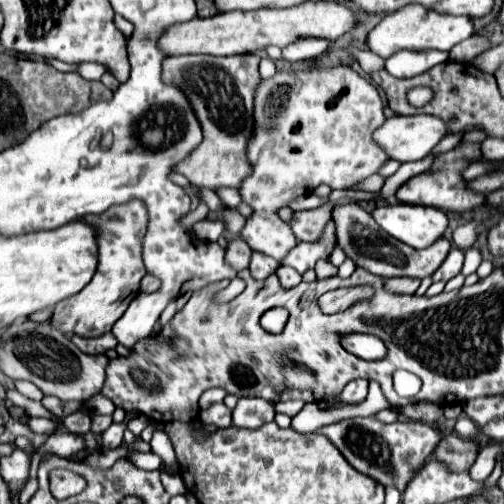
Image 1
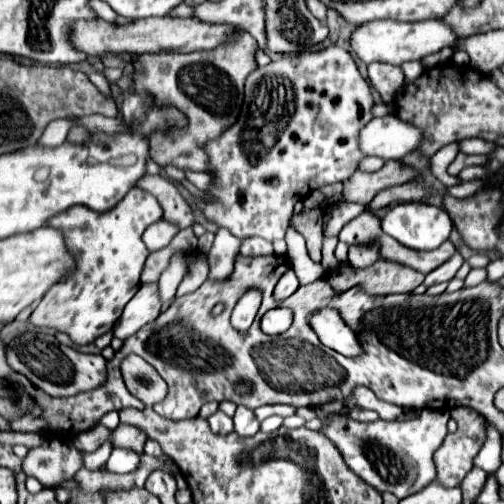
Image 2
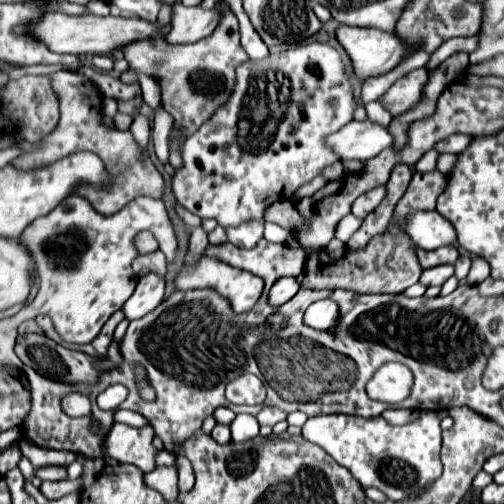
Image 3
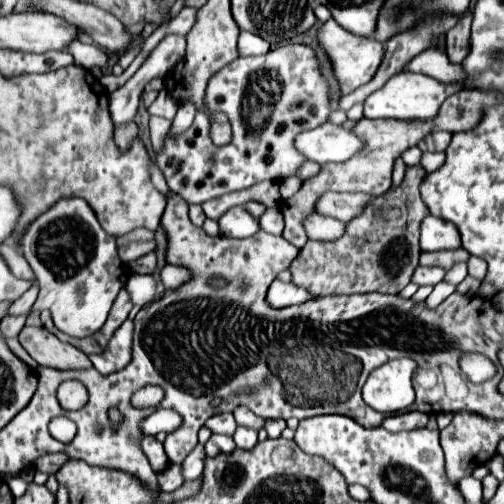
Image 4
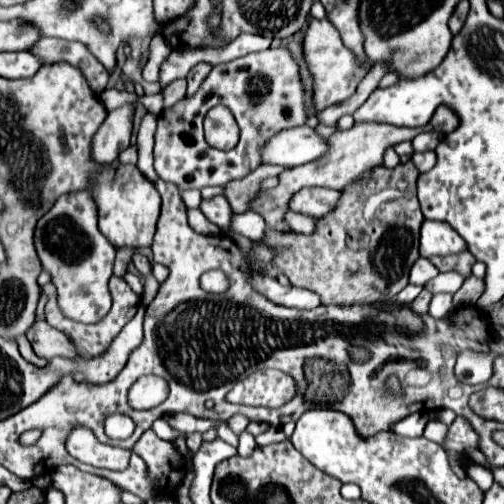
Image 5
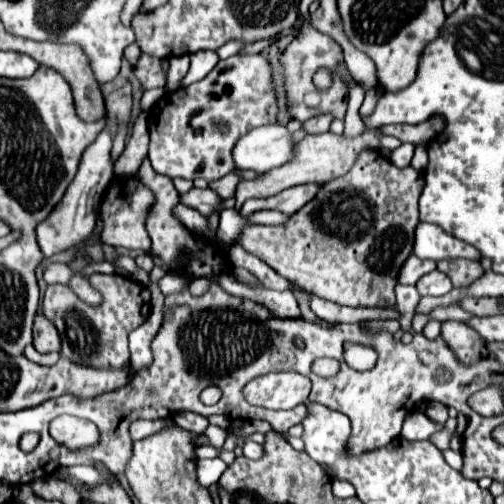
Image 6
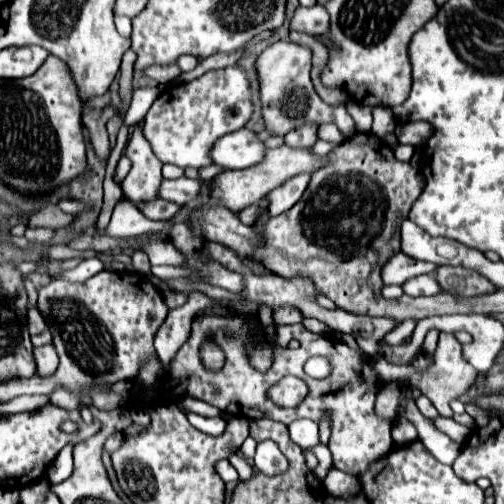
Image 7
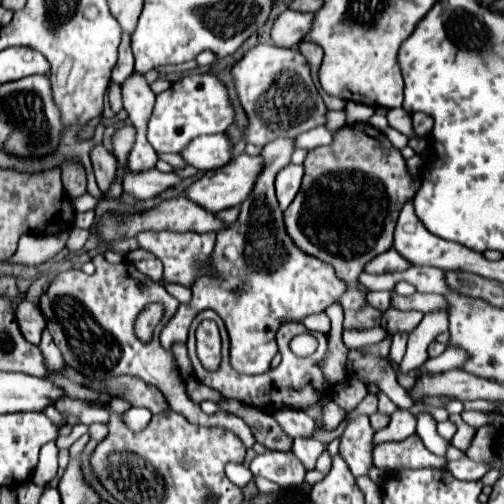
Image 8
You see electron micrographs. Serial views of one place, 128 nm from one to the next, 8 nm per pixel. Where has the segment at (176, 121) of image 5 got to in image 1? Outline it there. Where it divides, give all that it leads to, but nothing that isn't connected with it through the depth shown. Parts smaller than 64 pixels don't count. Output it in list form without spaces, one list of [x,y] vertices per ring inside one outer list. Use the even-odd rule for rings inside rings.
[[[310,66],[308,70],[298,74],[276,72],[272,80],[262,80],[254,100],[256,132],[252,134],[252,140],[248,144],[248,158],[254,166],[254,172],[240,186],[242,200],[252,206],[254,214],[246,220],[242,238],[252,250],[264,252],[282,262],[298,244],[298,240],[292,234],[290,226],[278,218],[278,208],[286,206],[298,196],[310,194],[320,184],[328,184],[330,188],[352,188],[368,176],[378,174],[378,170],[390,160],[384,148],[380,148],[376,140],[372,140],[372,132],[386,120],[384,104],[378,90],[348,66],[326,70],[316,70],[316,66]]]

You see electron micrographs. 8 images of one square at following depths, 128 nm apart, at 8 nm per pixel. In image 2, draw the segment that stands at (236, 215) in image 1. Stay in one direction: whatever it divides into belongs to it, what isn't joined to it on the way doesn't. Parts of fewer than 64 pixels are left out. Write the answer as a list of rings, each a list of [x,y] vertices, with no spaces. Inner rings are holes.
[[[146,174],[140,182],[138,188],[150,192],[162,206],[164,216],[168,218],[168,222],[176,224],[178,228],[188,228],[194,224],[194,212],[192,208],[186,204],[186,200],[178,194],[176,186],[162,178],[162,176],[150,176]]]

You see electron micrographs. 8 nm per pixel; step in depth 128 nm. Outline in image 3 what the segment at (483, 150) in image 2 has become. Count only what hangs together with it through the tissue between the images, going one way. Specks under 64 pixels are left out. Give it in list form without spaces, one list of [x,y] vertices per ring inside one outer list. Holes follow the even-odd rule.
[[[454,134],[450,136],[448,140],[442,140],[440,144],[436,144],[436,150],[438,152],[452,152],[452,154],[462,154],[468,144],[472,142],[474,138],[472,136],[464,136],[464,134]]]

